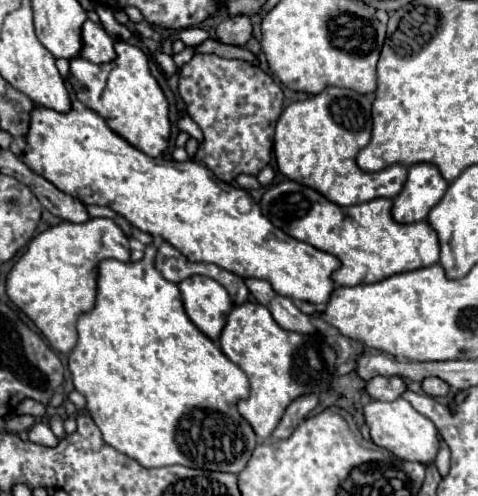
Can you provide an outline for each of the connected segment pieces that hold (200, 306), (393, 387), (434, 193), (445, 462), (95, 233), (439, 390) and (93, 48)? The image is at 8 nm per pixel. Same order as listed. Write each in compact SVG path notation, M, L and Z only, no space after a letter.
M193 275L179 283L181 297L189 319L213 341L219 339L219 333L227 321L233 303L223 285L217 281Z
M373 377L365 383L365 393L379 401L395 401L405 389L407 387L401 377Z
M417 163L409 167L407 181L401 193L393 199L391 215L397 223L417 223L427 217L433 205L439 203L447 189L447 181L431 163Z
M445 441L439 443L439 453L437 453L437 459L435 459L435 465L439 469L439 473L445 477L449 473L449 447L445 445Z
M113 219L59 223L39 233L7 273L9 299L37 325L49 345L69 353L77 343L77 317L95 303L95 267L103 259L129 261L129 239Z
M427 377L421 383L421 387L429 397L445 397L451 391L451 387L445 381L441 381L439 377Z
M89 19L83 23L81 43L83 47L79 55L91 63L109 63L111 59L115 59L115 51L113 51L115 39L101 25Z

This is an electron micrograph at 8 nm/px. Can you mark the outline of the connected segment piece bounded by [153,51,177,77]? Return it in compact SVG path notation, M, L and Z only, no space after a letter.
M160 51L154 52L153 56L159 63L159 65L162 67L166 77L170 77L175 74L177 67L173 61L172 56L165 53L161 53Z

